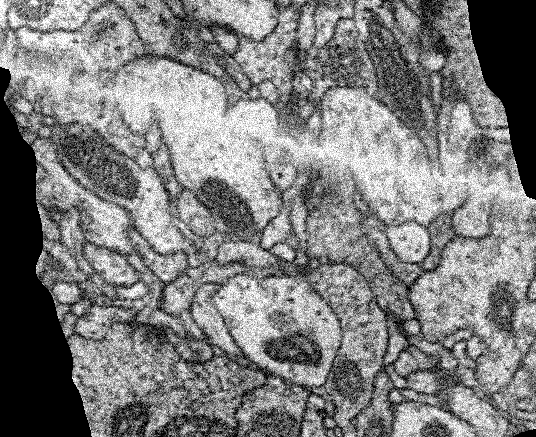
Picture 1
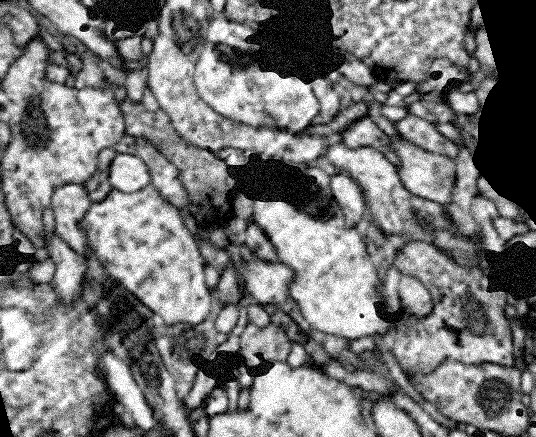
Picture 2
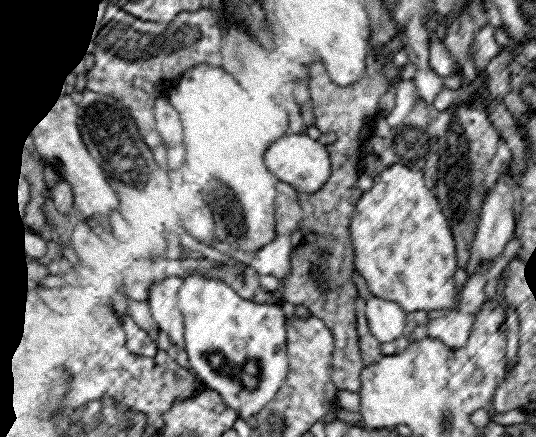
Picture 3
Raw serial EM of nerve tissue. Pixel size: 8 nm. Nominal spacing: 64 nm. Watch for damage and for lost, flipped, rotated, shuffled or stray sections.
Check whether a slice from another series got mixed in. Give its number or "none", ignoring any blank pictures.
none

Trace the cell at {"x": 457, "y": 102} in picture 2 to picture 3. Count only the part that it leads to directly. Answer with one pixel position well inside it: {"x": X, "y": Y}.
{"x": 36, "y": 247}

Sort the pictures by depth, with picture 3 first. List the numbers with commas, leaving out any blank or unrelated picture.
3, 1, 2

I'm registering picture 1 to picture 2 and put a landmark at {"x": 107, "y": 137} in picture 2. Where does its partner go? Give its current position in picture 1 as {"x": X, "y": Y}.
{"x": 432, "y": 280}

